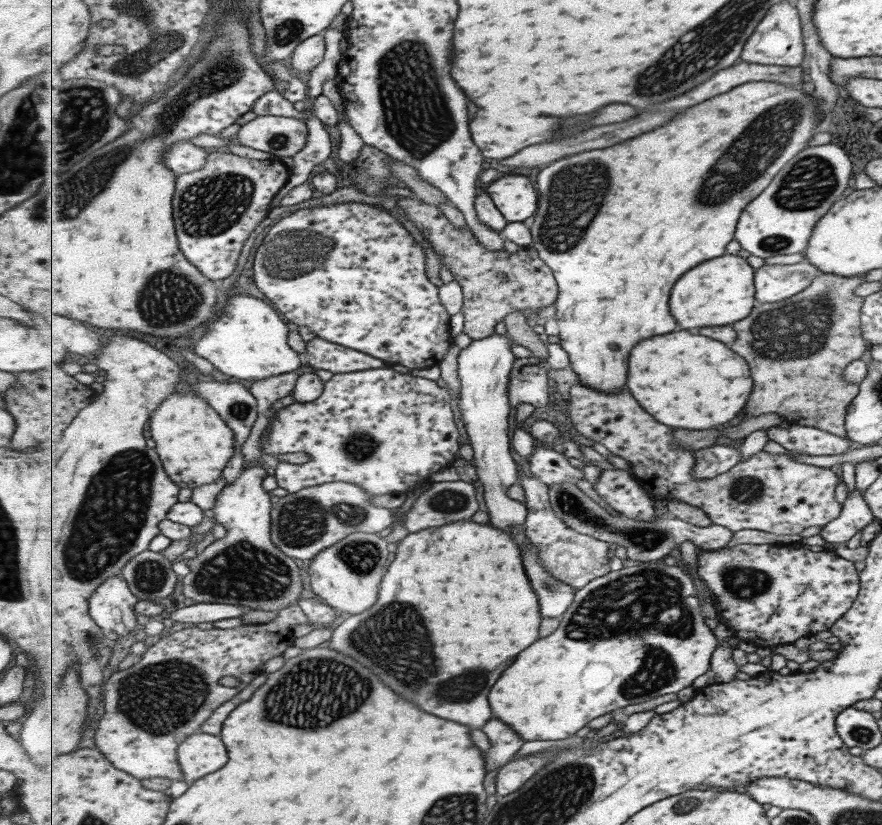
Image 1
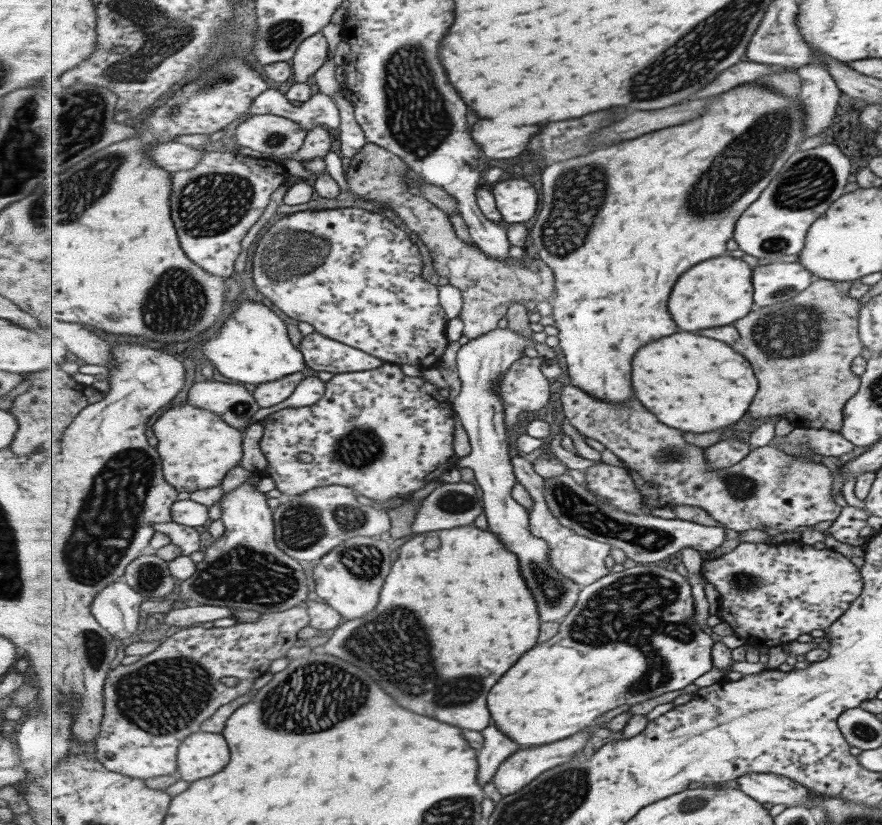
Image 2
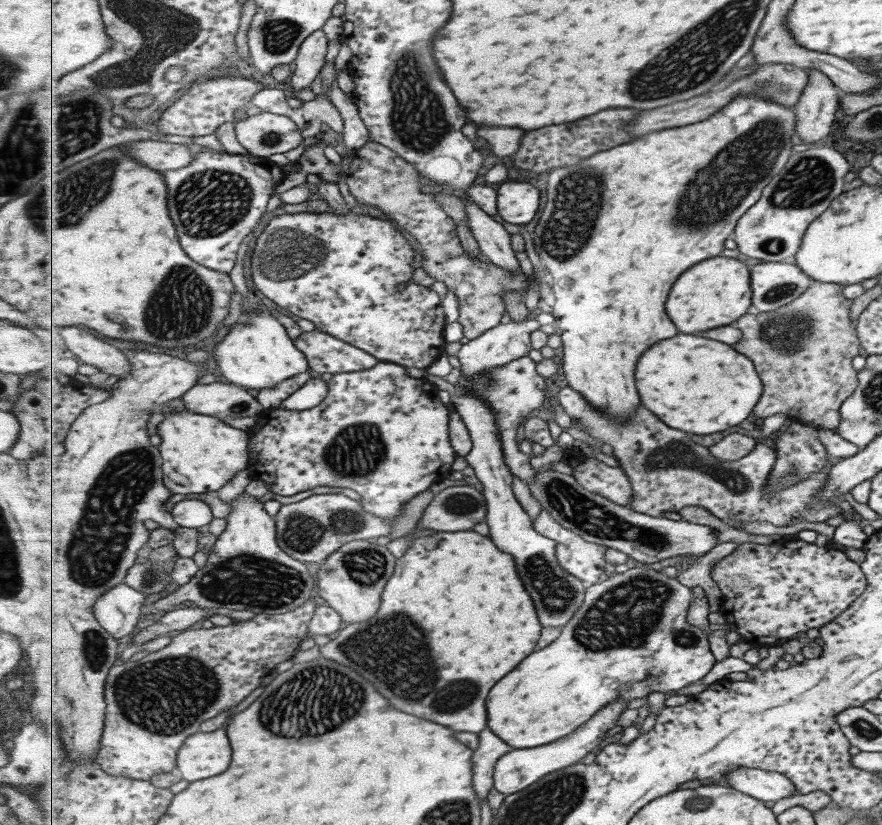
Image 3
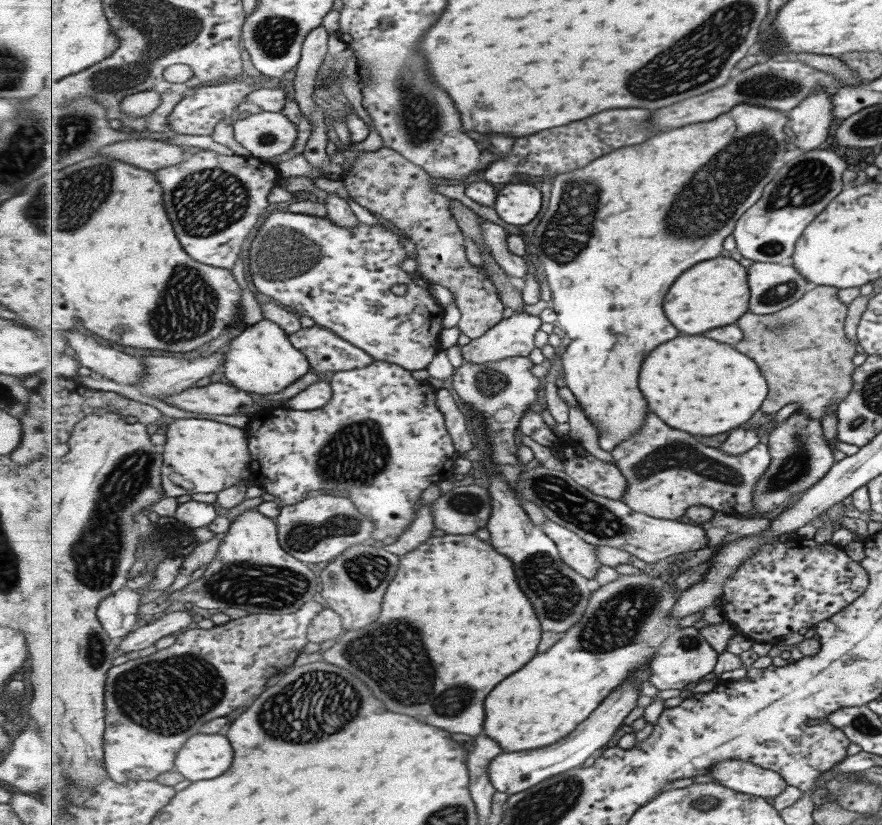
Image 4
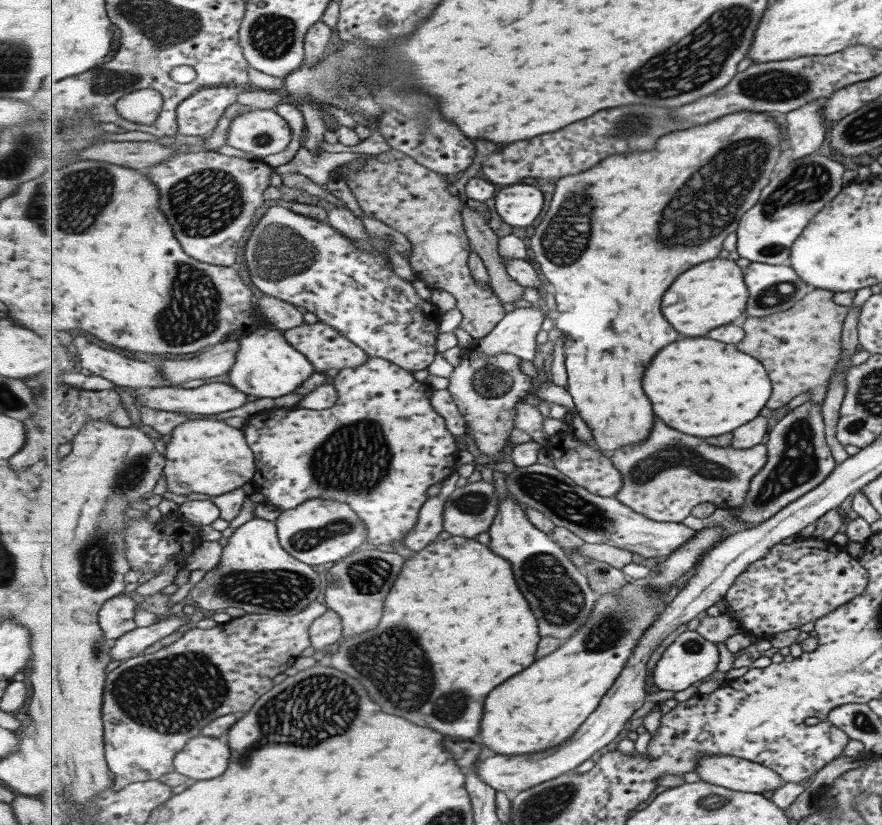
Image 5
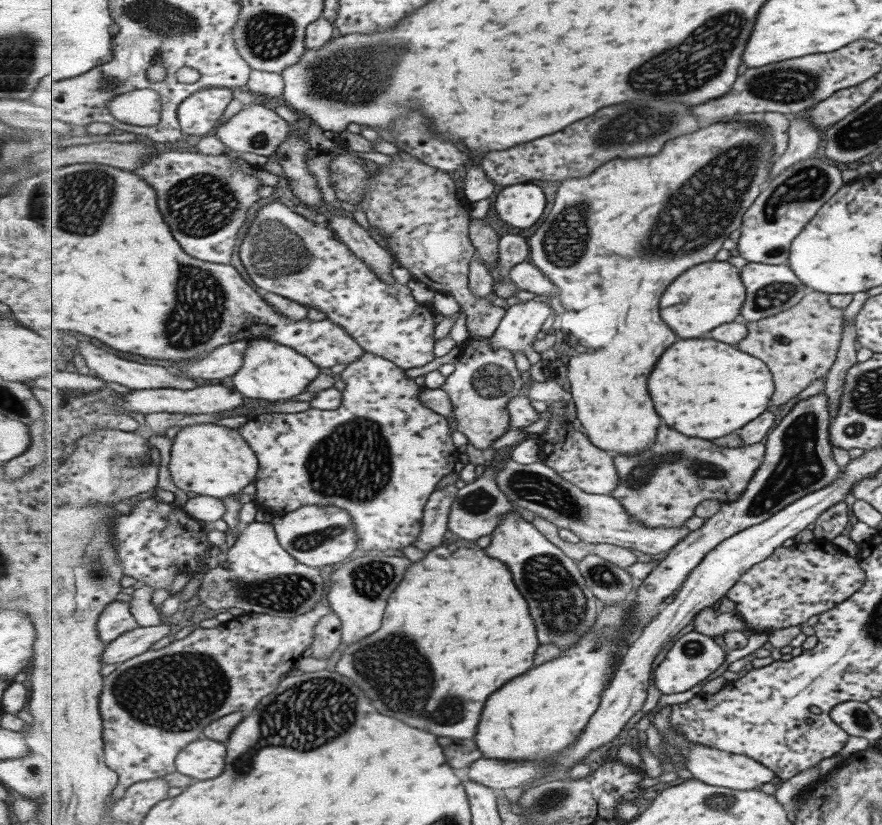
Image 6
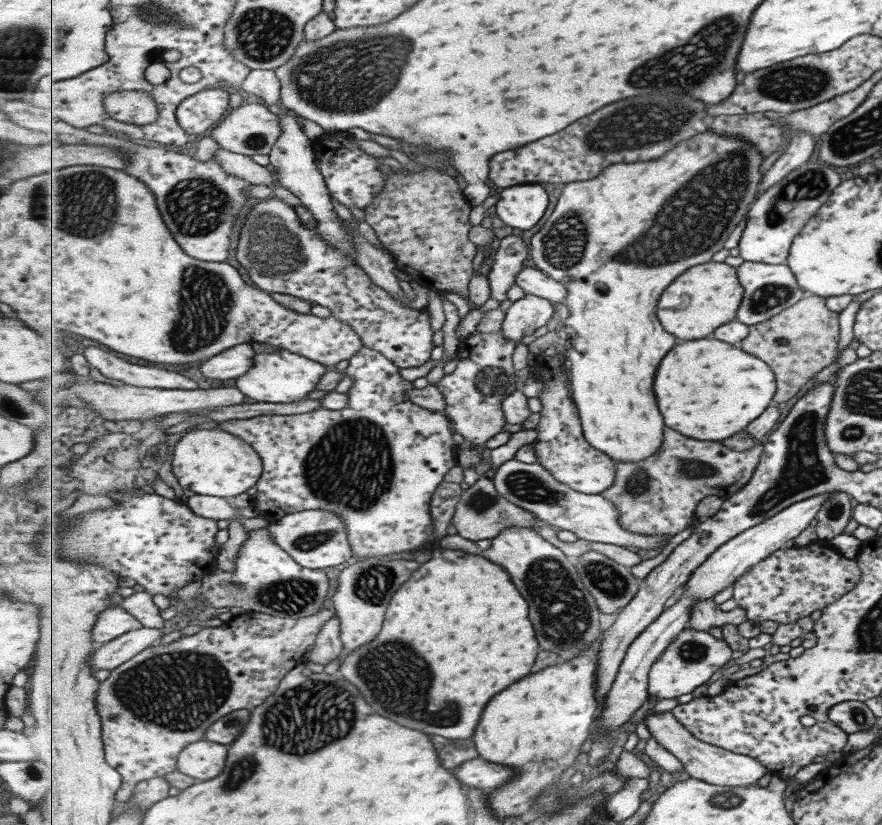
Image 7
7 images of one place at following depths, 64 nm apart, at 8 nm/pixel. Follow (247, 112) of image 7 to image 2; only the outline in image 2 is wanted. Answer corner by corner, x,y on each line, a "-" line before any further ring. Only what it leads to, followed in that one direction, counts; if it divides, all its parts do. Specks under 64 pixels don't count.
275,114
252,115
236,128
237,143
272,157
289,157
303,148
307,131
297,121

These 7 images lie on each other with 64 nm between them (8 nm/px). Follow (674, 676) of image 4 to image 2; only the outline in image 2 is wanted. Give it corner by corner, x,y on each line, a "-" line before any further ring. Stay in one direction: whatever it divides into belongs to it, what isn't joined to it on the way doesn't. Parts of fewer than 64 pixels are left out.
640,563
639,566
623,569
620,572
611,572
596,583
584,587
575,608
565,618
565,622
560,624
559,634
545,644
539,642
537,648
533,648
533,652
529,652
529,656
521,656
521,660
515,664
515,668
511,668
511,672
505,674
505,680
501,680
501,684
497,684
497,688
493,688
493,692
489,692
488,705
492,712
493,723
500,726
501,730
513,740
516,740
521,748
541,747
568,739
581,732
585,726
592,725
595,718
603,716
609,710
615,710
625,704
633,705
645,702
655,696
663,696
667,692
687,688
689,684
693,684
697,678
701,678
703,674
707,674
713,668
712,651
715,644
715,640
697,624
695,598
691,592
691,584
689,584
687,577
681,576
677,570
667,570
666,567
663,568
661,563

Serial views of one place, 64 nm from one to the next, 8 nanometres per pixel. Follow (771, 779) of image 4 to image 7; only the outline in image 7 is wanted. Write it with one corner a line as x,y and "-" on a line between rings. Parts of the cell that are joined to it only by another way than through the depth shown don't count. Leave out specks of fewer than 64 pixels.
671,711
656,712
645,717
644,723
650,735
655,737
663,748
669,750
683,764
684,770
693,778
709,781
709,784
717,786
743,787
757,784
767,772
771,772
760,760
743,754
736,754
717,747
703,740
699,740
695,734
689,732
684,724
672,714

